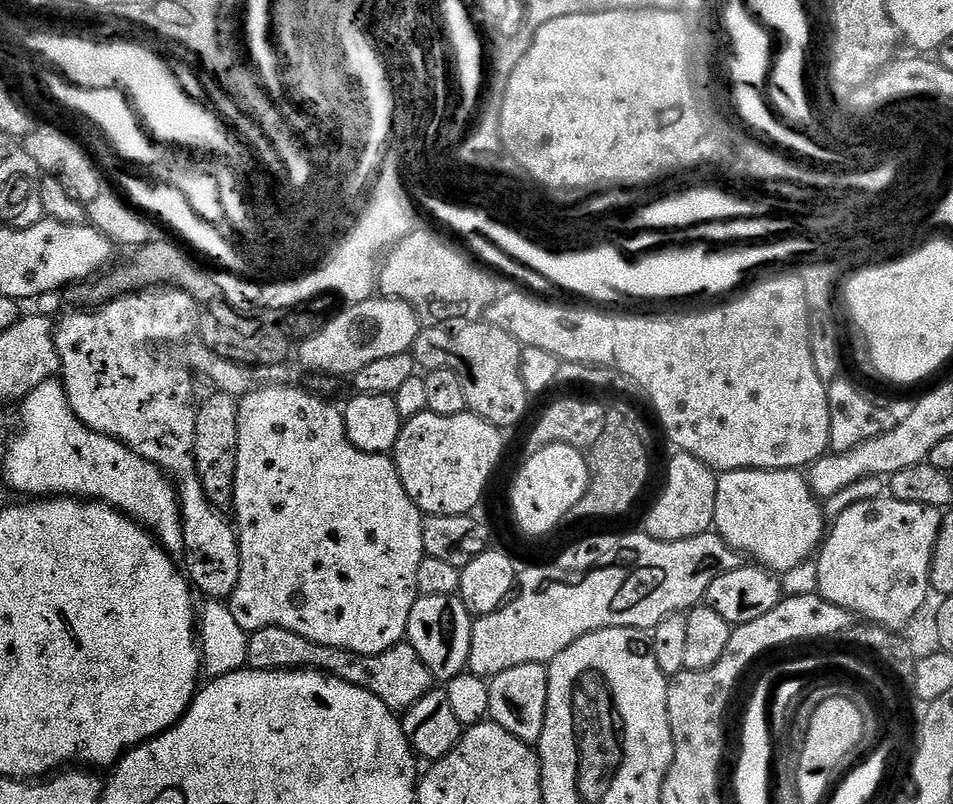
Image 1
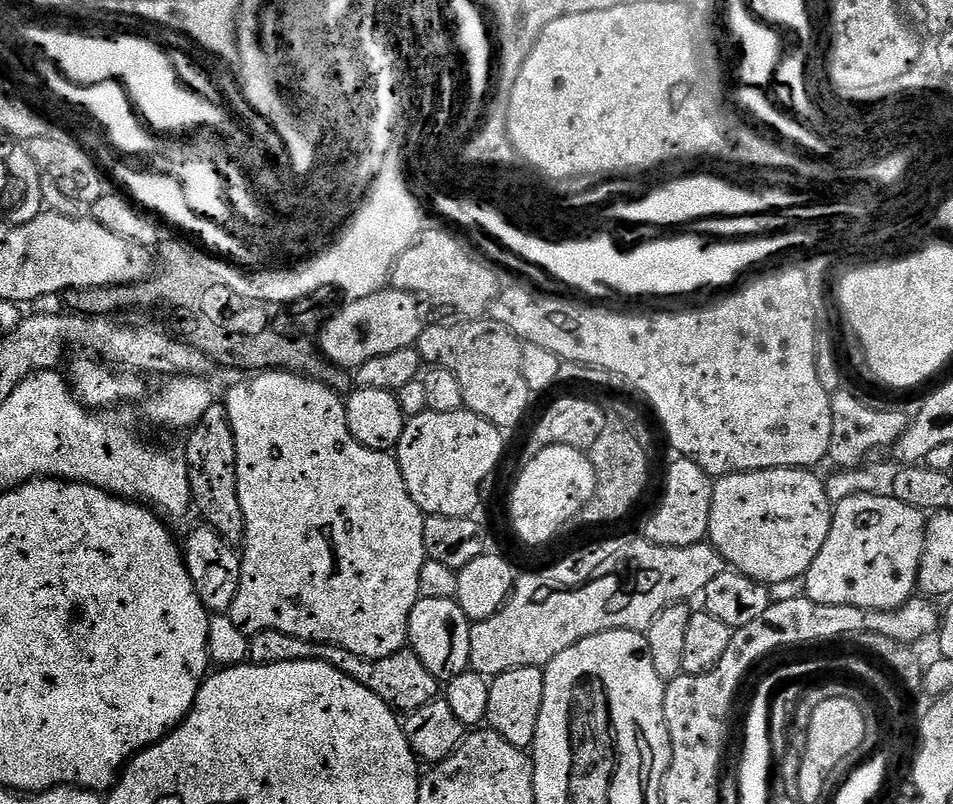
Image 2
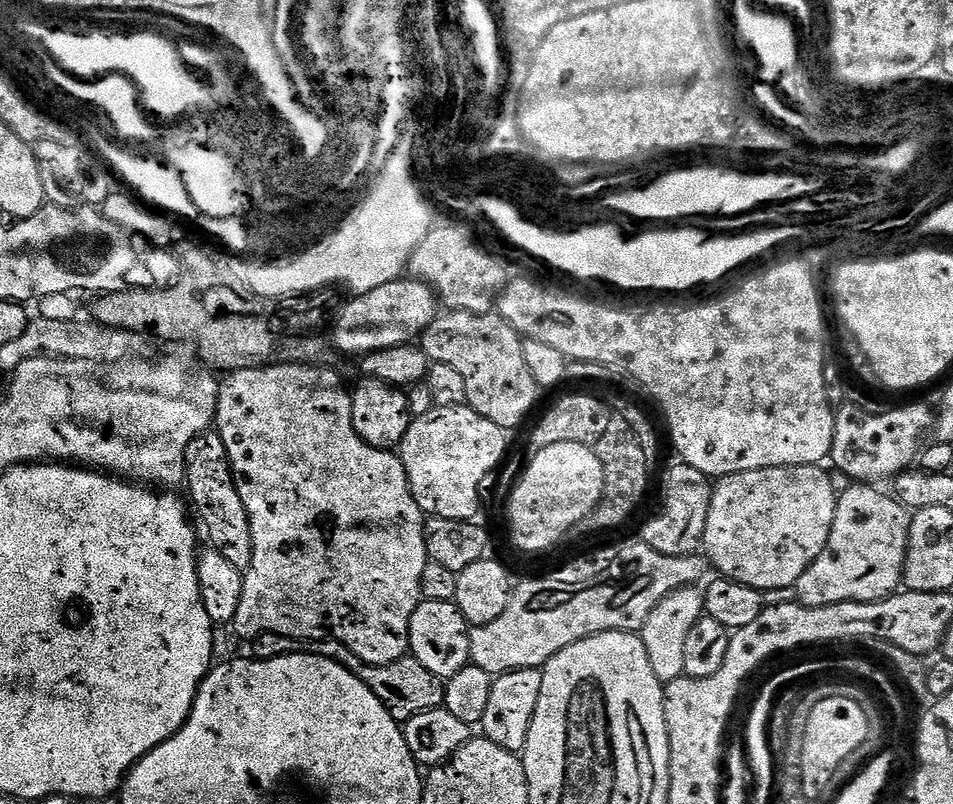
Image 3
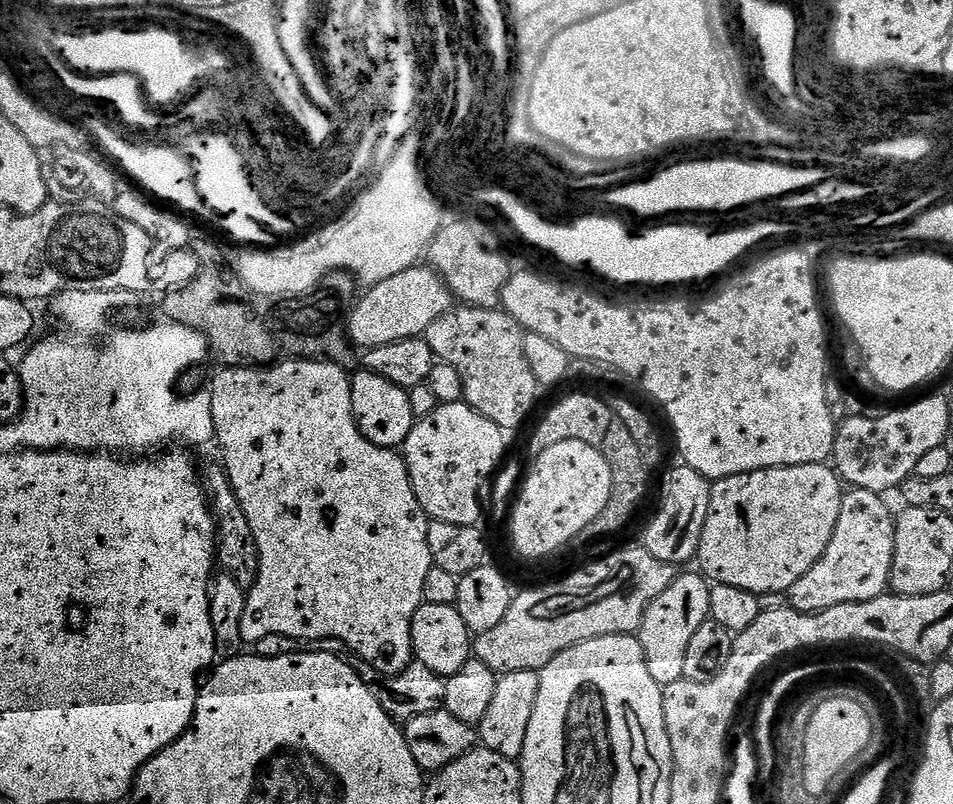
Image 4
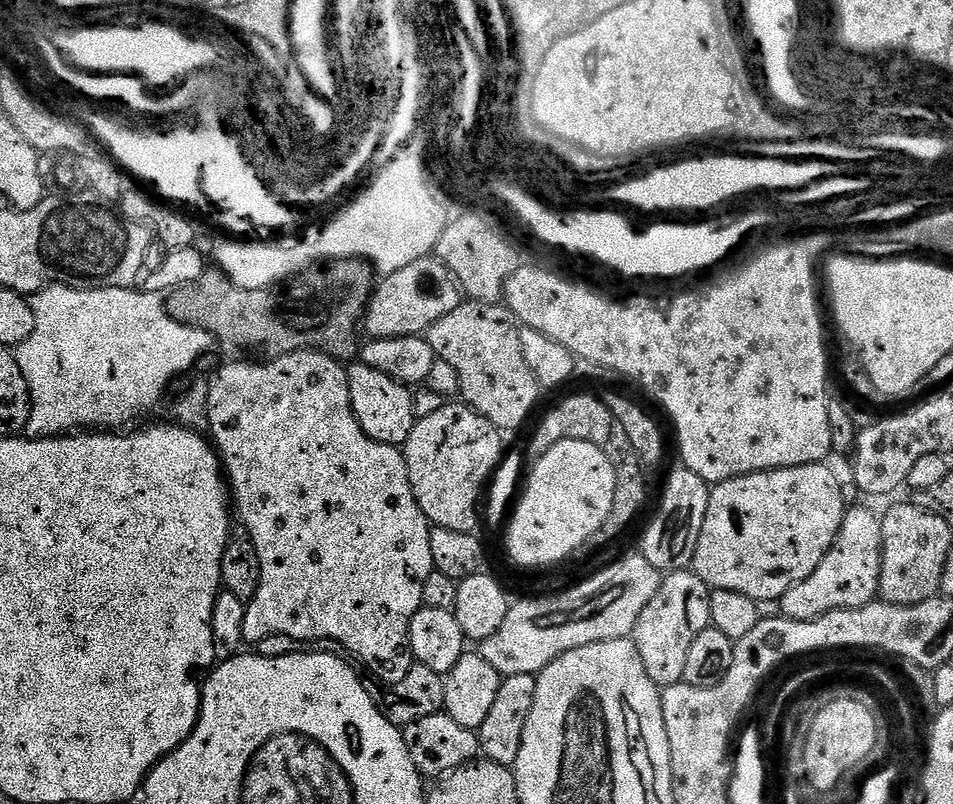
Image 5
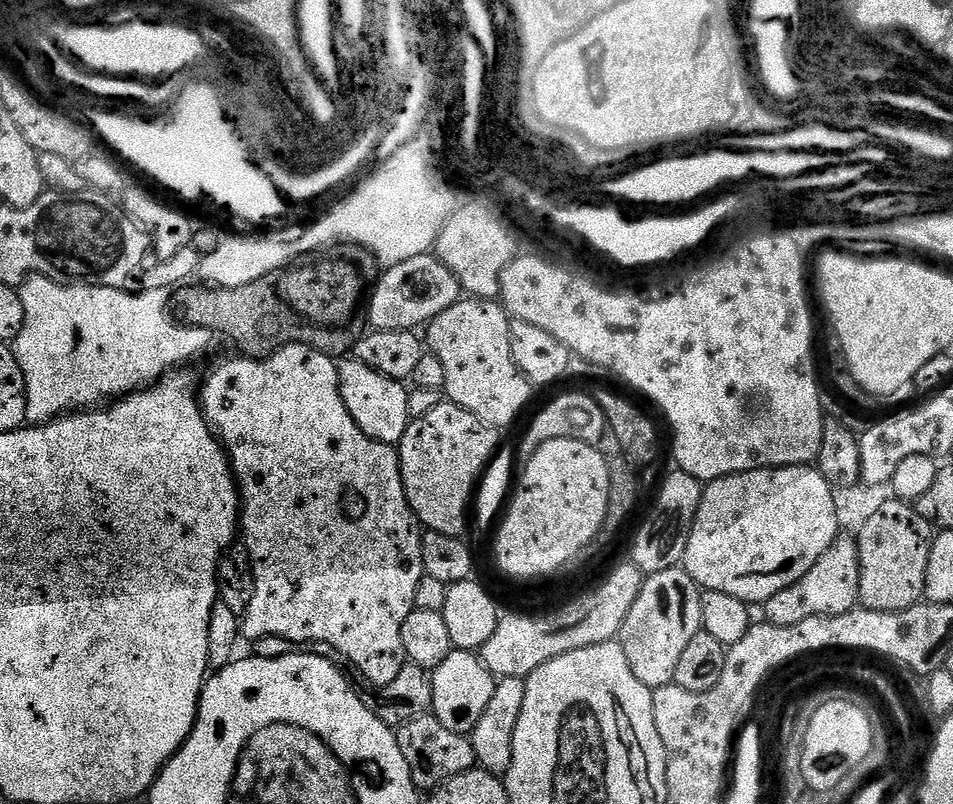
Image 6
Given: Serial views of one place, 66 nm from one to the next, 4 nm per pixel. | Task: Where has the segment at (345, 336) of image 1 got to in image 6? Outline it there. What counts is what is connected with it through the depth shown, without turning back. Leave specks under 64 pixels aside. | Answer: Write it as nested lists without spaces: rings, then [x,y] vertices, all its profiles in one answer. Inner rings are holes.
[[[435,254],[410,258],[396,269],[381,275],[371,291],[366,316],[377,332],[399,328],[423,329],[433,318],[462,299],[462,283],[456,273]]]

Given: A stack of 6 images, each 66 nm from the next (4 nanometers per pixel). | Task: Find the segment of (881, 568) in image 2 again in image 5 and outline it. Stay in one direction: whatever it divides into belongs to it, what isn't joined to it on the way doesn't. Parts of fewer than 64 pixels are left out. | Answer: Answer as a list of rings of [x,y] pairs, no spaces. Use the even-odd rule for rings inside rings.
[[[849,507],[830,550],[814,574],[780,596],[780,615],[788,620],[813,620],[843,608],[873,603],[880,591],[880,520],[868,508]]]

